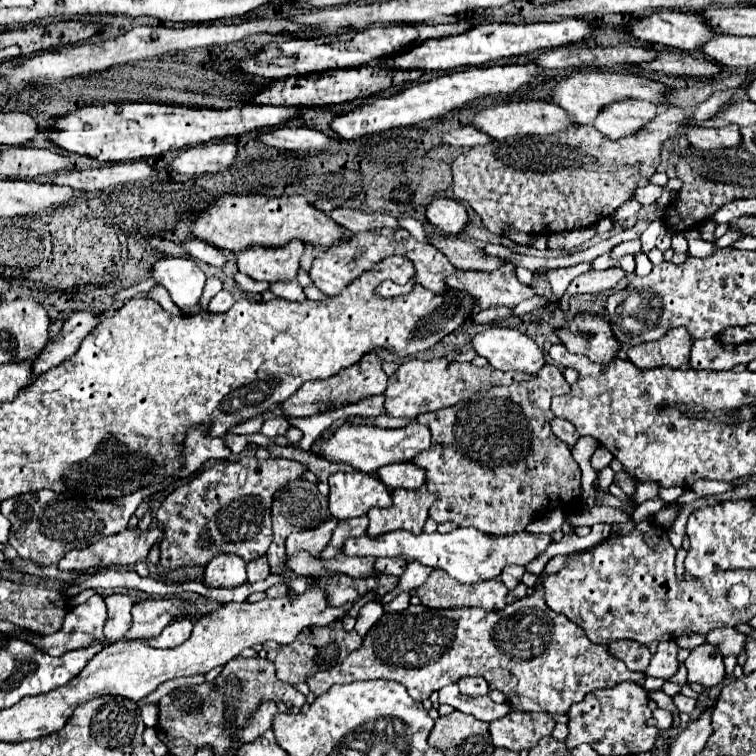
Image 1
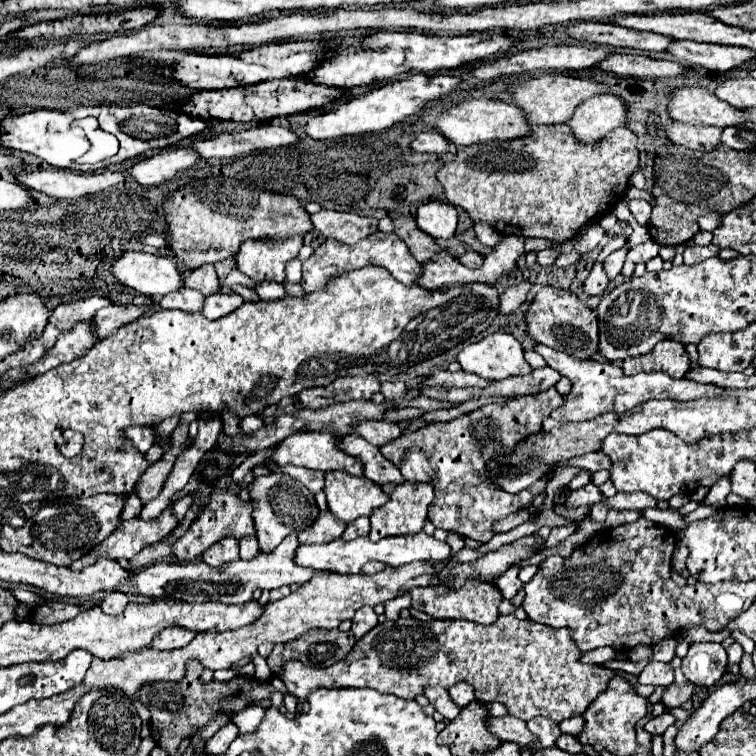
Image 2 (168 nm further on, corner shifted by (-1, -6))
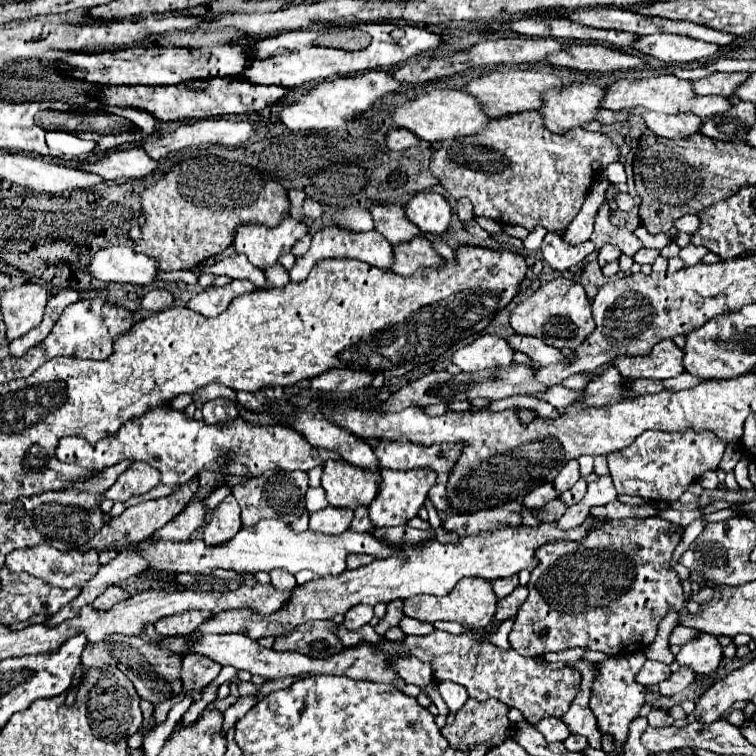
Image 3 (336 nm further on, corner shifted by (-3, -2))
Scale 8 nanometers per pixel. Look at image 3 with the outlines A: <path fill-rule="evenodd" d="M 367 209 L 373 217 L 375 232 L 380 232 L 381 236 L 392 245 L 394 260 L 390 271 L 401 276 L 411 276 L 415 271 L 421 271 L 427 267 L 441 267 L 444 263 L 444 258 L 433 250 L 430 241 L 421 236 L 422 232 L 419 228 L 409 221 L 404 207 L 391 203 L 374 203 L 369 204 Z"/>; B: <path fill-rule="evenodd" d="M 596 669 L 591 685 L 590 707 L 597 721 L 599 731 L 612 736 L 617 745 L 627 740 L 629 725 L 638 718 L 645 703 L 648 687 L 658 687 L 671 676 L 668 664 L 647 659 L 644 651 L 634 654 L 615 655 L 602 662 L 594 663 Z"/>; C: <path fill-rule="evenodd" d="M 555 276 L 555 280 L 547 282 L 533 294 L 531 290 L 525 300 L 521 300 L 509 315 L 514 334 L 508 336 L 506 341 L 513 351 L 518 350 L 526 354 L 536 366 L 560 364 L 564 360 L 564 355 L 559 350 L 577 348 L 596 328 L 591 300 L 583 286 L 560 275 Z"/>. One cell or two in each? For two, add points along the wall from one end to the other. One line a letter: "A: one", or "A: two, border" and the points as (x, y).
A: two, border (420, 235), (406, 241), (392, 245)
B: two, border (648, 659), (635, 675), (635, 679), (646, 688)
C: two, border (514, 333), (538, 337), (546, 344), (559, 349)

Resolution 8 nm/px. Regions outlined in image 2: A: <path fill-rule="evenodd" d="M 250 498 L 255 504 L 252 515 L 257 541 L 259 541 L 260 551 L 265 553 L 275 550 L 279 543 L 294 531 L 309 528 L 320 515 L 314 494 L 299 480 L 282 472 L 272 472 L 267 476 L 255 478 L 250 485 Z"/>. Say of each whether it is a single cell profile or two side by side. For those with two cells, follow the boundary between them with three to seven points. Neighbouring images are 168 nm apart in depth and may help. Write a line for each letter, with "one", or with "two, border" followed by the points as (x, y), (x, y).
A: one

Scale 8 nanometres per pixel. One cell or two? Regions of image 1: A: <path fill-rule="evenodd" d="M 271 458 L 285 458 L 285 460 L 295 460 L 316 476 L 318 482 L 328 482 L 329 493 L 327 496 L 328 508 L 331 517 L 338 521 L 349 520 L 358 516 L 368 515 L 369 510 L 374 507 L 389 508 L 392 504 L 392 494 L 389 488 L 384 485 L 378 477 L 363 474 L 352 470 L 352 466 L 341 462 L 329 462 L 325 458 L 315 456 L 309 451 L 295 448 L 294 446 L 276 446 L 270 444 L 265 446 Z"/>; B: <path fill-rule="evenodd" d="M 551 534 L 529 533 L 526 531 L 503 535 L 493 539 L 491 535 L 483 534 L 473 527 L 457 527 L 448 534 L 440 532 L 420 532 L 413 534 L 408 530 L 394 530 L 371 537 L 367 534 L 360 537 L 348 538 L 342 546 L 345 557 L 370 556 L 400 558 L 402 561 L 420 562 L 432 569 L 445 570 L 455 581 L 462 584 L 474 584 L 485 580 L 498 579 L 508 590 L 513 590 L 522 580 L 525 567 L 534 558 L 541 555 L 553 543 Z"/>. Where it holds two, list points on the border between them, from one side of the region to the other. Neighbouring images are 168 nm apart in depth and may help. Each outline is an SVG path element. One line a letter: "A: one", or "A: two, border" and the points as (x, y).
A: two, border (351, 470), (338, 470), (332, 473), (327, 478), (327, 481)
B: two, border (525, 566), (513, 563), (507, 565), (497, 578)

